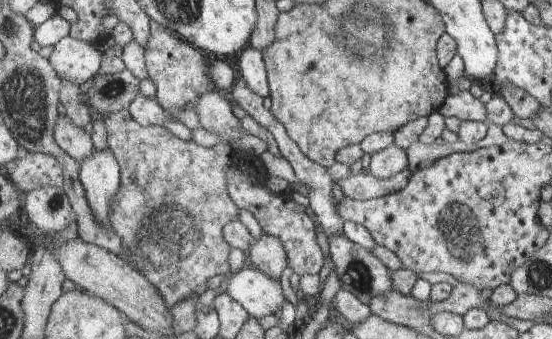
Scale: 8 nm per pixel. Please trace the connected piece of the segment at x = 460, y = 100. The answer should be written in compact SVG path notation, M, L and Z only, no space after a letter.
M470 91L451 95L445 102L445 106L439 111L445 118L455 116L460 120L489 123L486 104L482 103L480 99L476 99Z

